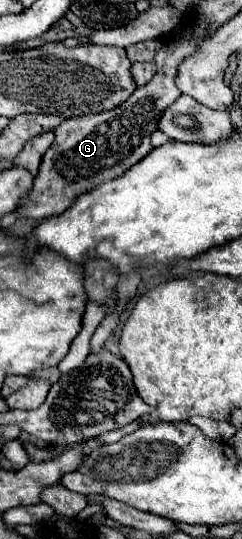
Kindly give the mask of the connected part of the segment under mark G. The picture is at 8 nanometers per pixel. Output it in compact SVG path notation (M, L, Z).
M190 39L160 49L154 61L158 73L148 85L138 87L128 97L126 103L102 113L66 119L54 131L54 143L44 153L32 189L26 195L22 195L16 211L26 219L38 219L38 221L60 215L76 201L78 195L88 193L94 187L124 175L132 165L136 165L142 157L146 157L152 151L150 135L156 131L158 117L166 107L170 107L180 97L180 91L176 89L174 83L178 65L190 55L190 51L198 47L198 41L200 39Z

